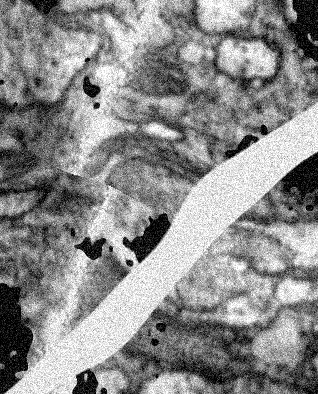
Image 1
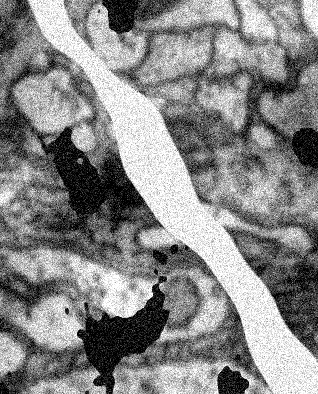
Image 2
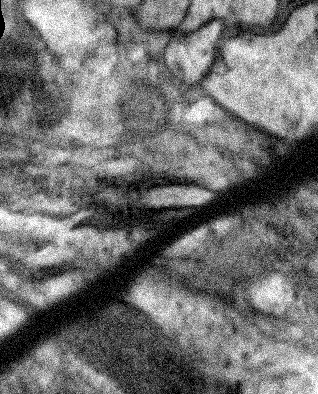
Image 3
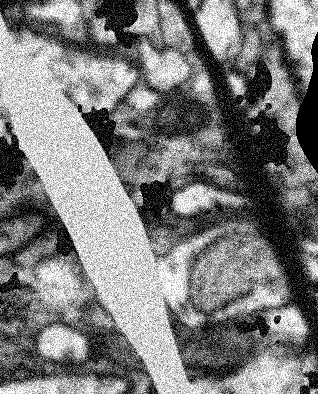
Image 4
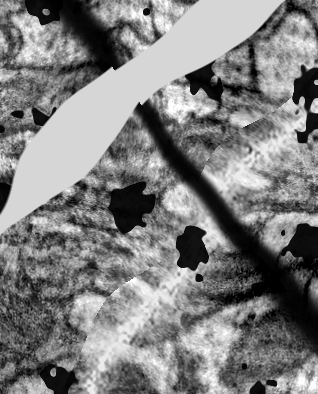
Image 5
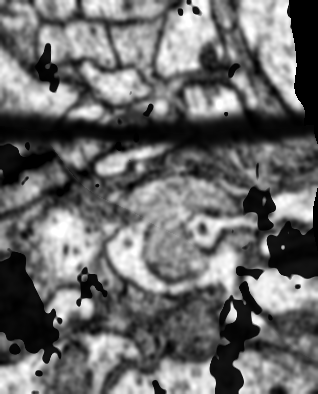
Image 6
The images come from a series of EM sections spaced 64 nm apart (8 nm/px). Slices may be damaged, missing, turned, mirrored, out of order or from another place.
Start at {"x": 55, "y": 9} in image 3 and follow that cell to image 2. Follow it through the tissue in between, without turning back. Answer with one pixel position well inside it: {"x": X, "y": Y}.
{"x": 46, "y": 100}

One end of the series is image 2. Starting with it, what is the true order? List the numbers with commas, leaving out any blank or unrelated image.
2, 3, 5, 1, 4, 6

